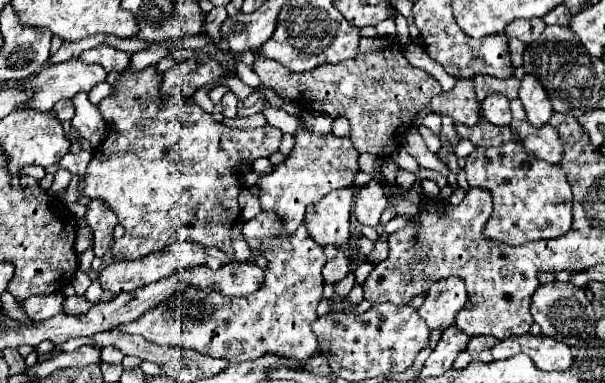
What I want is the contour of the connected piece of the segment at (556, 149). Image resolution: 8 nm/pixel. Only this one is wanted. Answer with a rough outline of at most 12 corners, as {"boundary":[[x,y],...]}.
{"boundary":[[513,122],[523,146],[535,158],[559,164],[563,142],[557,128]]}

